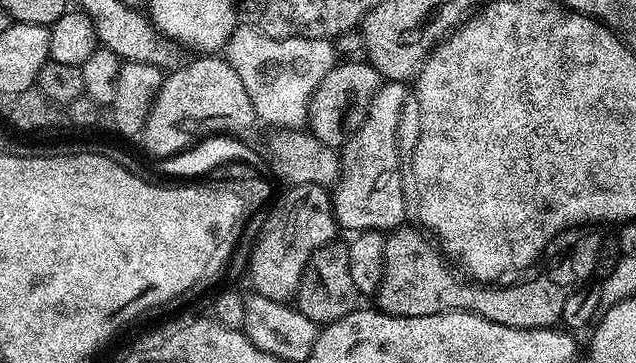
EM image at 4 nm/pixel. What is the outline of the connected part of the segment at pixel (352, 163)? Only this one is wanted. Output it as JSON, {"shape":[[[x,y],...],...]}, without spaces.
{"shape":[[[400,82],[381,83],[379,90],[368,107],[368,116],[358,126],[358,130],[348,139],[340,154],[340,176],[331,189],[332,212],[341,229],[349,228],[349,233],[384,232],[395,230],[405,223],[404,184],[400,181],[400,152],[396,149],[396,131],[400,128],[400,111],[404,108],[404,88]]]}

